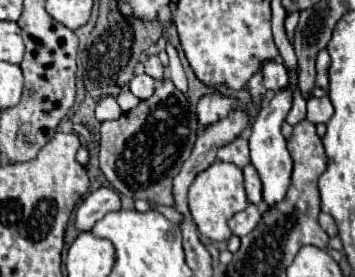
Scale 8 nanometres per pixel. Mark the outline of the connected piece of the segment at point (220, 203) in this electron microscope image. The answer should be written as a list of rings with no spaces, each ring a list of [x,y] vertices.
[[[215,162],[211,164],[207,170],[203,170],[195,182],[191,184],[189,192],[187,192],[187,204],[189,204],[189,212],[197,224],[197,230],[207,236],[213,242],[223,242],[231,238],[231,230],[227,226],[227,220],[245,210],[249,206],[247,196],[245,196],[245,188],[243,188],[243,172],[233,166],[233,164],[225,164],[225,162]]]

